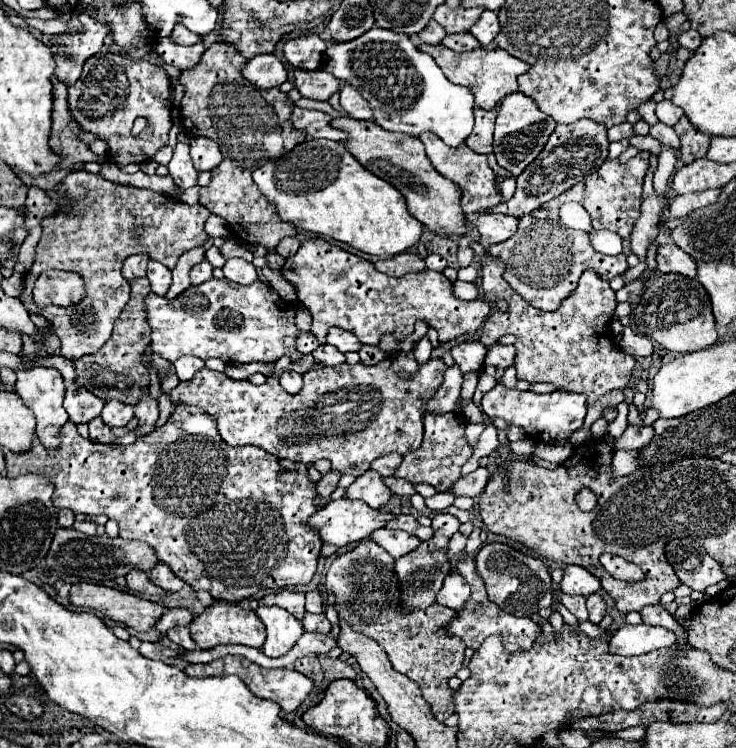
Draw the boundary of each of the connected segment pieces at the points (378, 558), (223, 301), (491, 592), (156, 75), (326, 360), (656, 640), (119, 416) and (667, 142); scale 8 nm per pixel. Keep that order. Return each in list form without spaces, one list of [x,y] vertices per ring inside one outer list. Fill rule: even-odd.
[[[362,541],[354,551],[334,559],[328,569],[324,587],[336,597],[336,611],[350,621],[352,629],[376,639],[388,653],[392,667],[418,683],[424,699],[432,705],[432,713],[438,721],[446,721],[454,713],[454,691],[448,687],[448,679],[462,667],[466,643],[460,637],[448,635],[446,625],[456,617],[454,609],[444,605],[432,605],[426,611],[414,611],[400,615],[398,605],[398,579],[394,577],[394,559],[374,541]]]
[[[210,279],[198,287],[186,289],[182,295],[178,295],[174,301],[168,301],[166,297],[158,297],[150,293],[146,297],[148,307],[148,323],[152,327],[152,351],[162,355],[166,361],[174,363],[182,355],[196,355],[200,359],[216,357],[224,363],[268,363],[274,365],[282,355],[292,357],[292,361],[298,361],[302,355],[296,351],[296,337],[298,329],[294,325],[294,307],[280,299],[280,295],[262,281],[254,281],[250,285],[238,285],[226,279]]]
[[[488,543],[476,555],[476,571],[486,585],[488,599],[510,615],[530,617],[542,607],[552,607],[552,579],[542,559],[528,557],[506,543]]]
[[[98,53],[86,61],[86,69],[76,85],[68,89],[68,111],[72,119],[84,129],[106,141],[108,157],[116,165],[150,161],[156,151],[168,145],[170,121],[170,77],[160,65],[144,59],[130,59],[126,55],[110,57]],[[138,117],[148,119],[148,127],[140,135],[132,135],[132,125]]]
[[[320,345],[320,347],[316,347],[316,349],[312,351],[312,357],[314,357],[316,361],[324,363],[324,365],[330,365],[330,367],[340,365],[340,363],[346,361],[344,353],[340,353],[340,351],[338,351],[336,347],[332,347],[332,345]]]
[[[622,625],[610,641],[610,653],[630,657],[672,645],[678,645],[678,637],[676,633],[670,633],[670,629],[652,625]]]
[[[106,401],[102,411],[102,421],[108,427],[126,427],[132,417],[134,417],[134,407],[122,405],[118,401]]]
[[[664,123],[654,125],[654,127],[650,129],[650,135],[652,135],[654,139],[658,139],[664,147],[672,147],[674,151],[680,149],[680,139],[678,139],[678,135],[674,133],[672,127],[668,127],[668,125],[664,125]]]

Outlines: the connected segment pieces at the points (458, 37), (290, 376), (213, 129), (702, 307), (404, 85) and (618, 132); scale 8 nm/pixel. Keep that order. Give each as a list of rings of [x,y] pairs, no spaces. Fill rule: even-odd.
[[[454,33],[454,35],[446,35],[440,45],[452,49],[452,51],[472,51],[472,49],[478,49],[478,41],[474,41],[474,37],[470,33]]]
[[[296,371],[284,373],[284,375],[280,377],[280,383],[282,383],[282,387],[284,387],[286,393],[290,393],[290,395],[300,393],[300,389],[302,389],[302,375],[298,375]]]
[[[212,43],[202,61],[182,73],[180,83],[186,89],[186,95],[180,103],[182,125],[190,135],[202,135],[216,141],[222,149],[224,161],[218,169],[212,171],[212,181],[202,187],[198,203],[210,209],[210,213],[222,217],[234,231],[234,239],[244,245],[264,245],[274,249],[280,239],[294,237],[296,227],[284,223],[276,215],[276,207],[262,195],[258,185],[252,181],[254,169],[268,161],[276,161],[284,155],[284,137],[294,133],[290,115],[294,109],[288,93],[264,91],[256,85],[250,85],[242,77],[242,67],[246,59],[234,49],[234,45]]]
[[[658,273],[646,283],[646,289],[634,305],[632,323],[640,335],[652,337],[664,349],[674,353],[700,351],[714,345],[718,339],[706,289],[696,279],[678,273]]]
[[[372,27],[354,41],[332,43],[326,57],[324,71],[356,87],[370,103],[374,121],[382,125],[382,129],[414,137],[428,131],[440,137],[448,147],[460,147],[466,137],[470,137],[474,125],[474,97],[470,89],[450,83],[436,61],[428,53],[418,51],[408,35]]]
[[[616,125],[608,131],[608,139],[610,141],[622,141],[622,139],[630,139],[634,137],[634,127],[632,125]]]

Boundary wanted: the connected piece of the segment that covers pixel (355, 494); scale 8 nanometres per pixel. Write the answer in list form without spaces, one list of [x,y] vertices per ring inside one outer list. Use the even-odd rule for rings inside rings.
[[[368,469],[364,475],[360,475],[346,491],[348,499],[362,499],[372,509],[380,509],[390,499],[390,489],[384,485],[384,479],[378,471]]]

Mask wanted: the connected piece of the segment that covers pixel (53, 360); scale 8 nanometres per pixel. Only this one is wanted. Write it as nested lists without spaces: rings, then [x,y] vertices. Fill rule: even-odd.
[[[34,357],[34,359],[30,359],[30,361],[34,361],[34,363],[38,363],[40,367],[54,367],[54,369],[58,369],[60,371],[60,375],[64,377],[64,383],[66,385],[72,385],[74,383],[74,379],[76,379],[76,373],[74,373],[74,363],[72,361],[68,361],[68,359],[64,359],[64,357]]]

